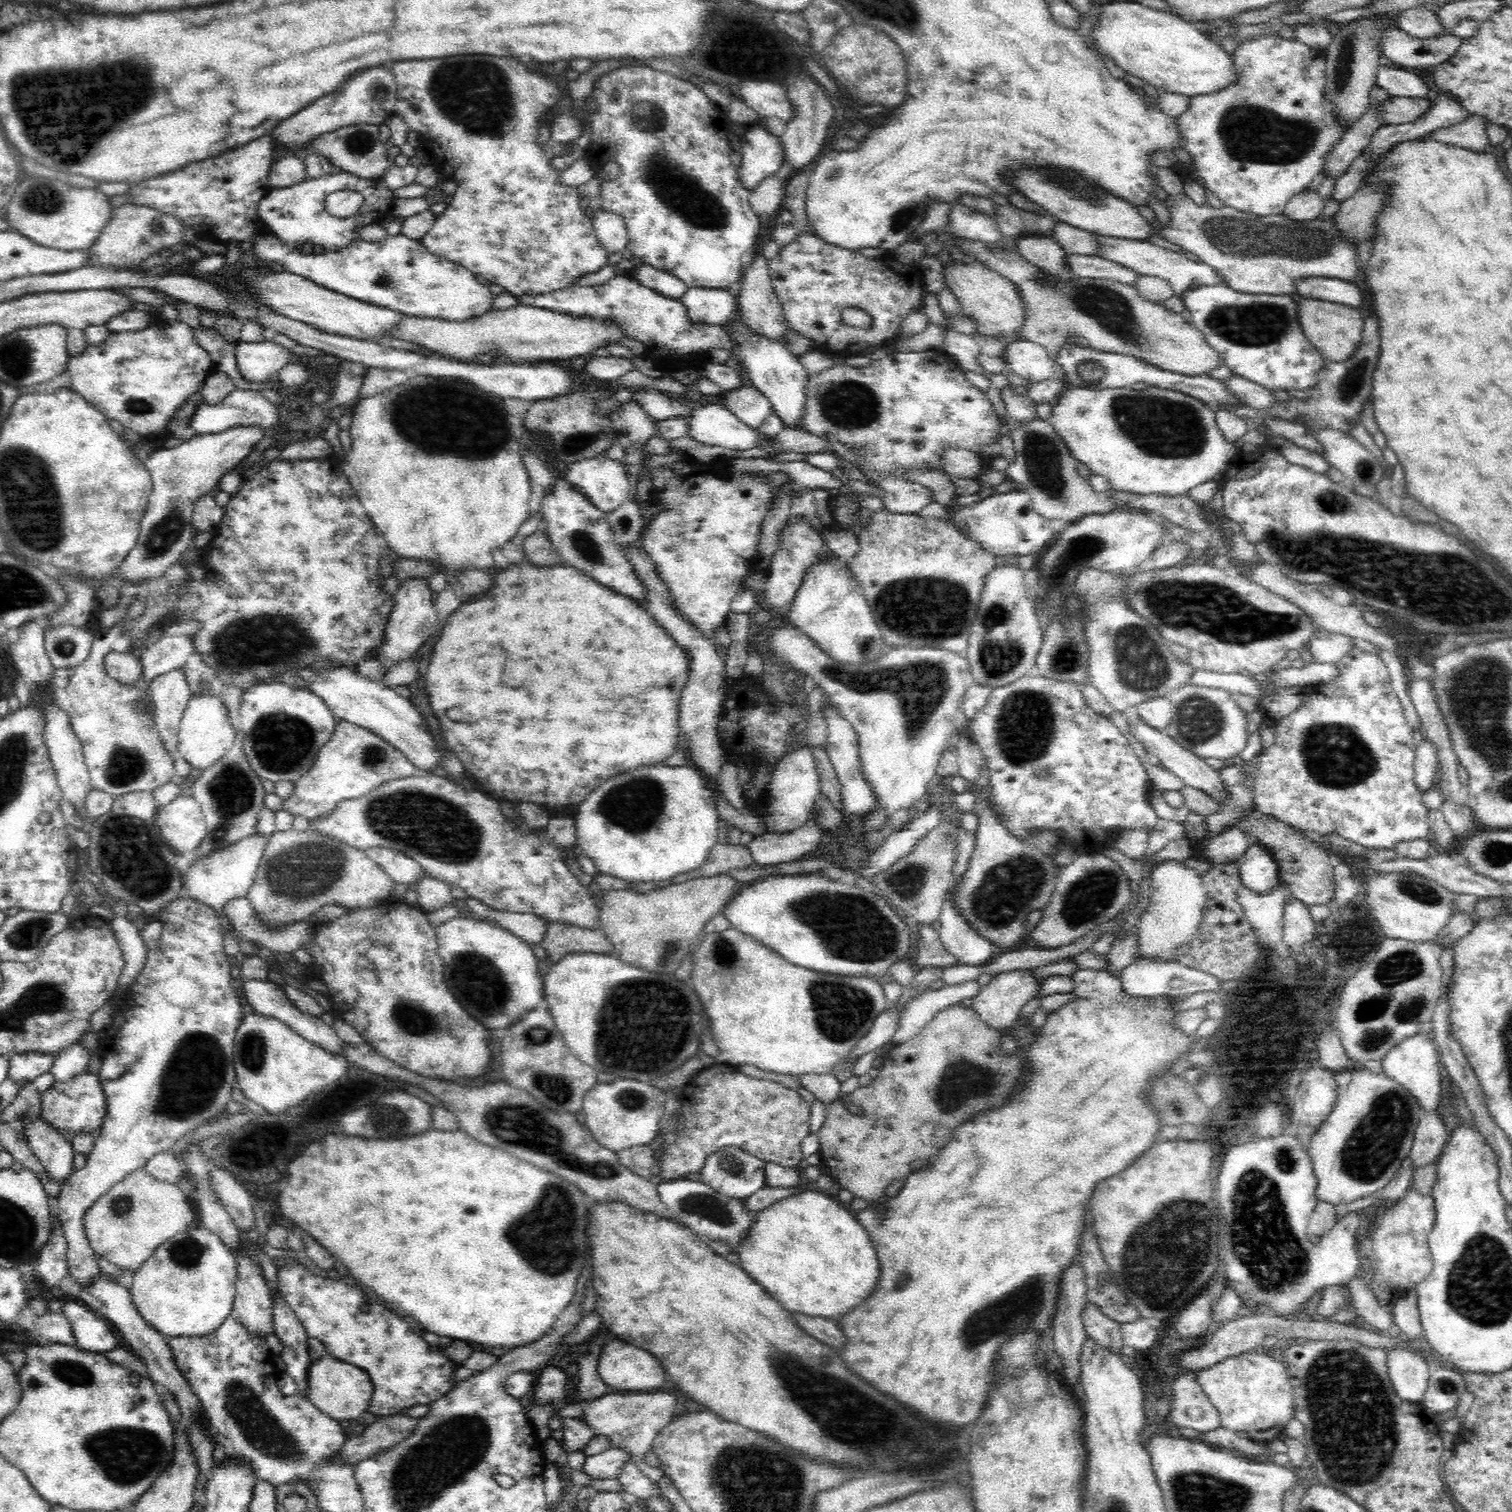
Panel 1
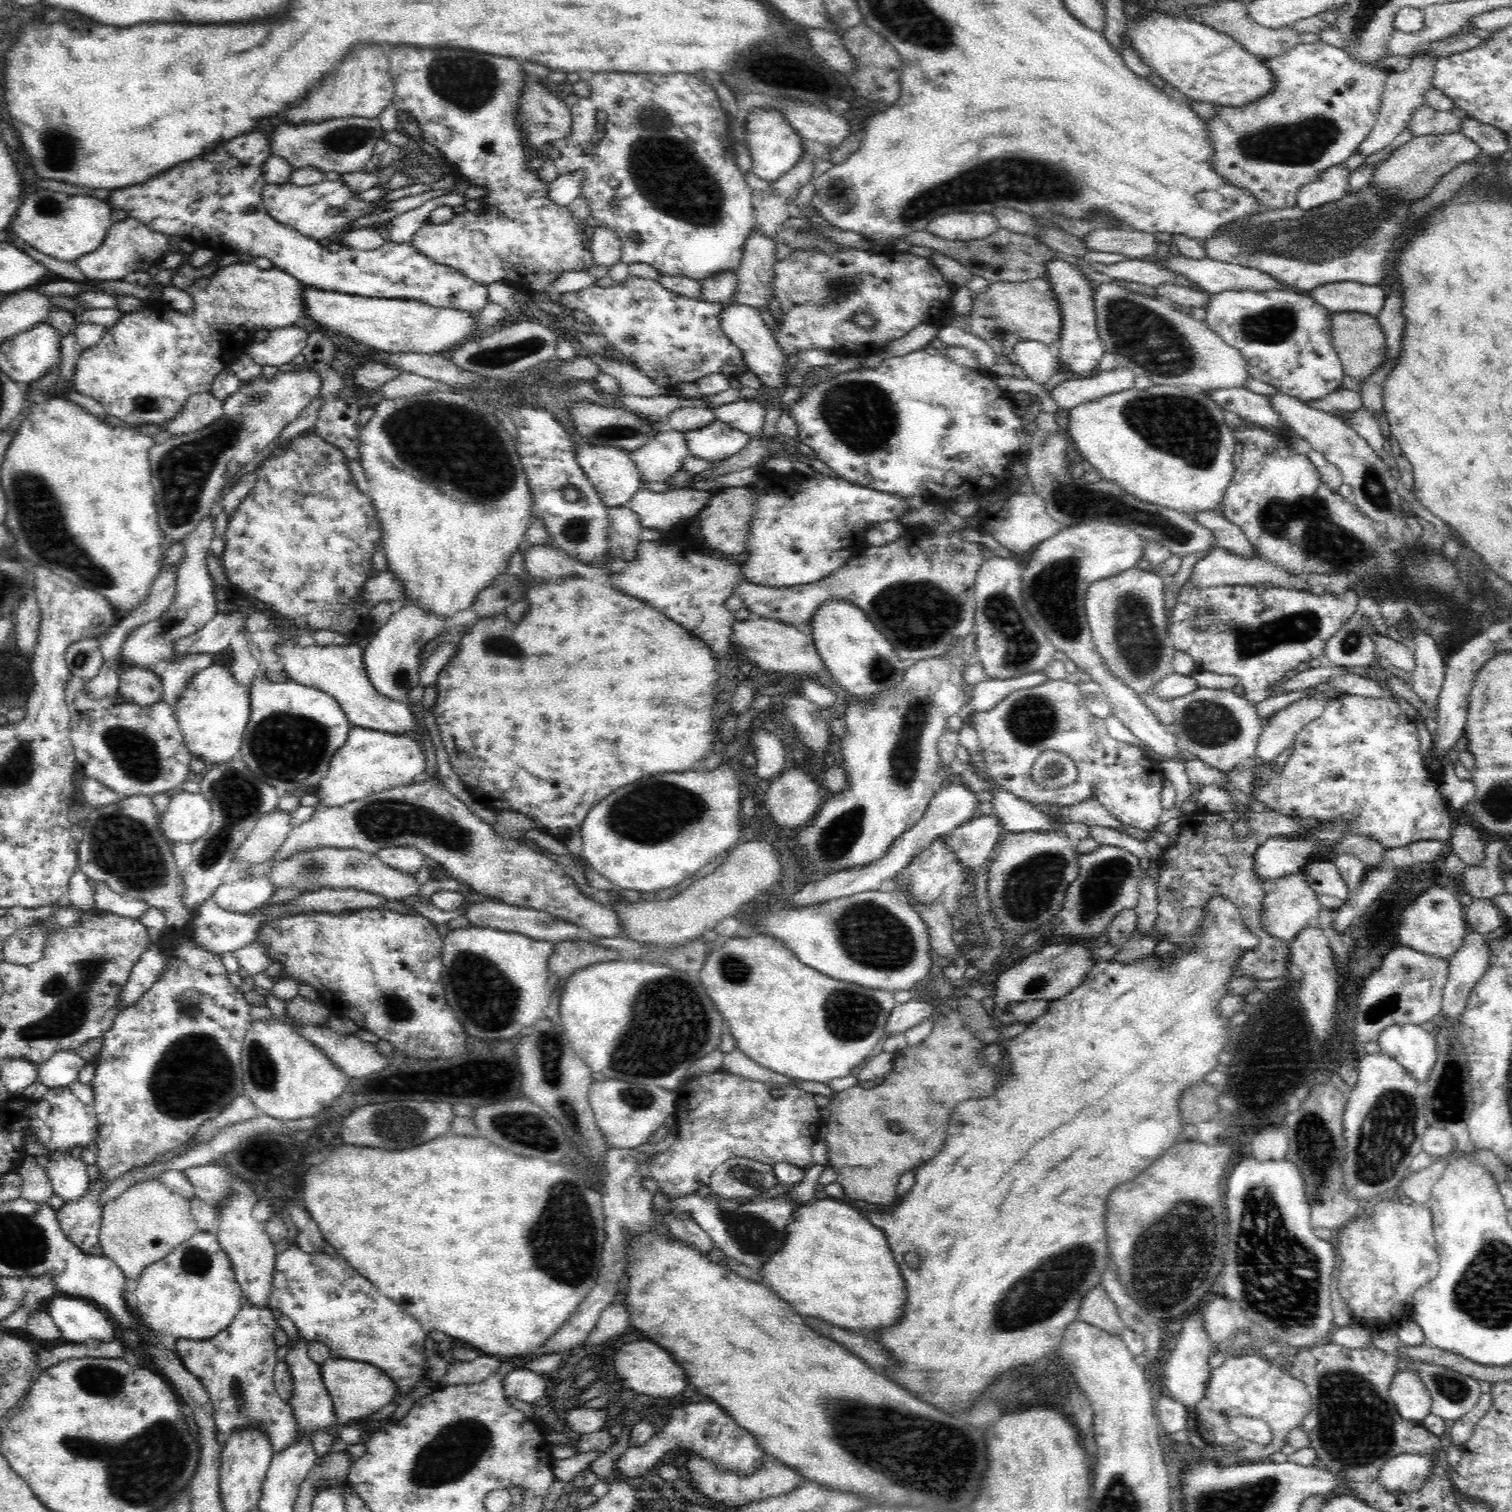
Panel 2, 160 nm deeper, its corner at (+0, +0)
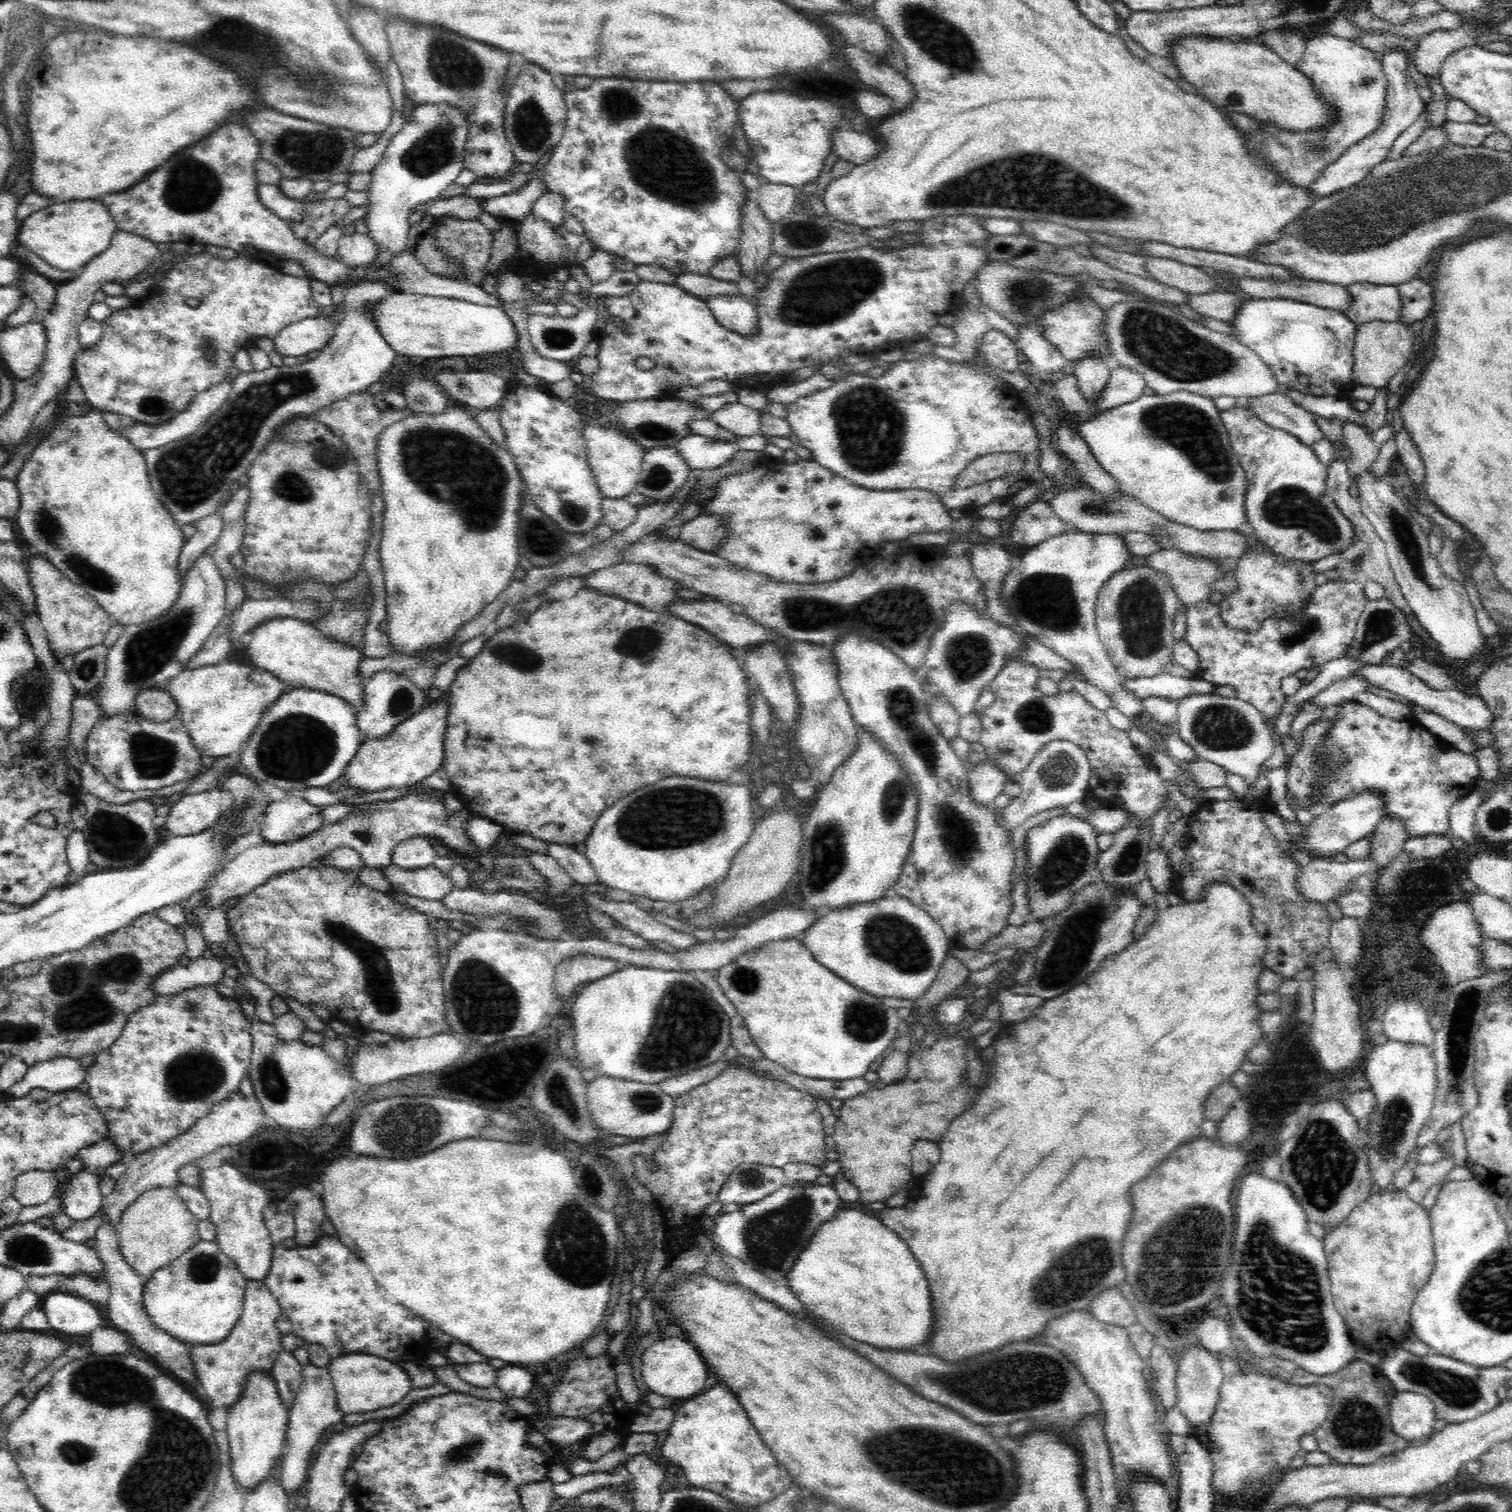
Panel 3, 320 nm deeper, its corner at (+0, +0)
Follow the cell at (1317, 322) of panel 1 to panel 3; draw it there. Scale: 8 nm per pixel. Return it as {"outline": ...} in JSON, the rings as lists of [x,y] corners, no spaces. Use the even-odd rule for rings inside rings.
{"outline":[[[1374,320],[1357,326],[1354,348],[1355,364],[1352,366],[1354,384],[1372,386],[1376,389],[1386,387],[1390,380],[1412,359],[1415,340],[1409,324]]]}

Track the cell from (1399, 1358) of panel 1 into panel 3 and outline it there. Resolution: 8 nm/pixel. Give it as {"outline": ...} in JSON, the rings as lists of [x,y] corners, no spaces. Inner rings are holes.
{"outline":[[[1406,1390],[1391,1400],[1391,1429],[1410,1444],[1428,1441],[1436,1420],[1434,1403],[1423,1394]]]}

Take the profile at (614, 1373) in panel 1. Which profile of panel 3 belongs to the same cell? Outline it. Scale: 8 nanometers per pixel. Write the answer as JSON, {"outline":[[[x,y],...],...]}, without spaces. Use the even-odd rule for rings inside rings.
{"outline":[[[675,1333],[675,1337],[661,1339],[654,1342],[648,1349],[644,1350],[641,1357],[642,1384],[645,1391],[657,1392],[662,1396],[672,1398],[691,1398],[702,1392],[706,1378],[708,1378],[708,1365],[702,1357],[698,1348],[684,1337]]]}

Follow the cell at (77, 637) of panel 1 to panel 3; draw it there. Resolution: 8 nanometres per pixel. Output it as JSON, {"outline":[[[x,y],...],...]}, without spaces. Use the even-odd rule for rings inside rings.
{"outline":[[[96,644],[75,655],[69,677],[77,694],[88,694],[99,688],[105,675],[108,651],[103,644]]]}

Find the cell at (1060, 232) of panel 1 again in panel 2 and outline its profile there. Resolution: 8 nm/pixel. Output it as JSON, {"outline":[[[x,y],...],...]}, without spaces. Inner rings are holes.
{"outline":[[[1097,226],[1085,238],[1086,247],[1096,252],[1114,252],[1134,259],[1152,260],[1156,256],[1156,236],[1134,229],[1119,229],[1114,226]]]}

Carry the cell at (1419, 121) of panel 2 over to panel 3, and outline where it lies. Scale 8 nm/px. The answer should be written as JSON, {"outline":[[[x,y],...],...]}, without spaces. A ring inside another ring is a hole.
{"outline":[[[1446,120],[1442,125],[1448,137],[1448,143],[1460,146],[1476,147],[1482,146],[1484,140],[1498,132],[1492,123],[1478,124],[1474,122],[1452,122]]]}

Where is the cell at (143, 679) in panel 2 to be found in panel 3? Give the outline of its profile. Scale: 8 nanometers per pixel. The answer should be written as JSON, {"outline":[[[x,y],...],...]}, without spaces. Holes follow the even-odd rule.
{"outline":[[[148,688],[136,696],[137,712],[152,722],[168,722],[178,713],[178,704],[167,688]]]}

